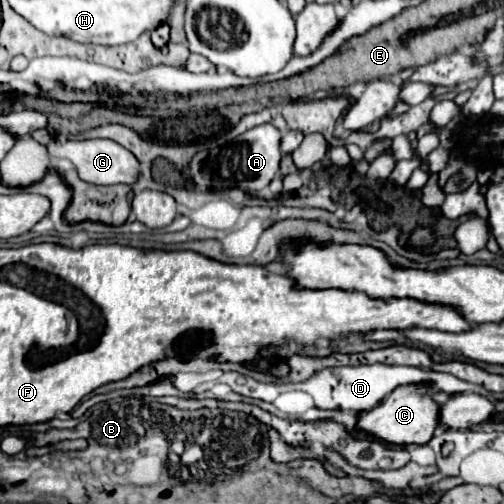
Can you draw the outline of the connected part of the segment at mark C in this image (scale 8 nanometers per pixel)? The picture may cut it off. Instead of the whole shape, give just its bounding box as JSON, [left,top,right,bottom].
[358,385,440,445]

